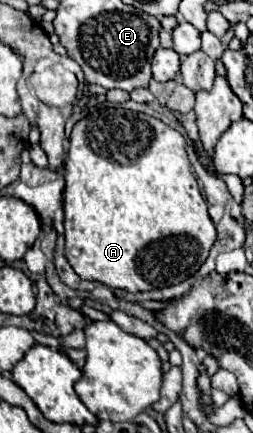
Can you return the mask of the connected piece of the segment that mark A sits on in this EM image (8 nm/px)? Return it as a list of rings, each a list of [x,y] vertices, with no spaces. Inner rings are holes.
[[[97,107],[75,123],[65,159],[65,257],[87,281],[141,293],[185,281],[203,265],[217,239],[179,131],[145,113]]]

